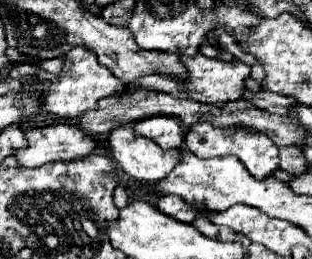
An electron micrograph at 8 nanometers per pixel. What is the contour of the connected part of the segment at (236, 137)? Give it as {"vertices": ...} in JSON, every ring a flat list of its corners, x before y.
{"vertices":[[199,120,193,124,187,134,185,134,185,146,199,158,215,158,215,156,237,156,241,164,249,170,249,174,257,180,271,176,277,170,279,162,279,152,271,138,263,132,257,132,253,128,243,128,243,126,231,126,231,128,217,128,209,124,207,120]]}

